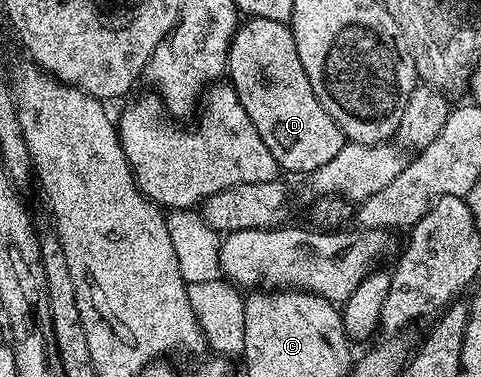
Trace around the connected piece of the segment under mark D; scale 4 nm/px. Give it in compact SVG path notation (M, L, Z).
M255 16L239 23L230 43L228 80L248 110L256 134L264 138L264 146L272 150L272 158L283 173L311 174L336 158L344 143L342 131L320 106L308 74L304 74L304 62L296 54L296 38L289 23Z

